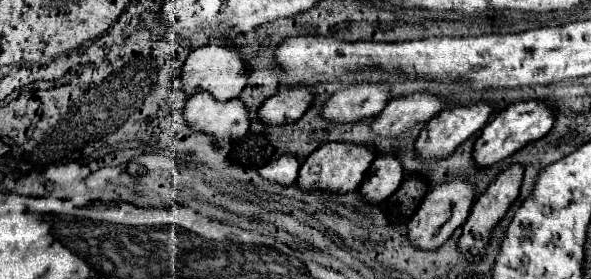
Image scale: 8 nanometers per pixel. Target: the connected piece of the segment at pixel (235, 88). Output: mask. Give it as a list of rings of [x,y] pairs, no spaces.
[[[211,40],[207,46],[197,48],[189,54],[179,72],[179,78],[175,78],[173,82],[173,90],[175,94],[183,92],[187,96],[193,96],[197,92],[209,92],[217,102],[229,102],[241,94],[247,80],[249,70],[245,70],[241,54],[237,50],[231,50],[227,46],[227,40]]]

